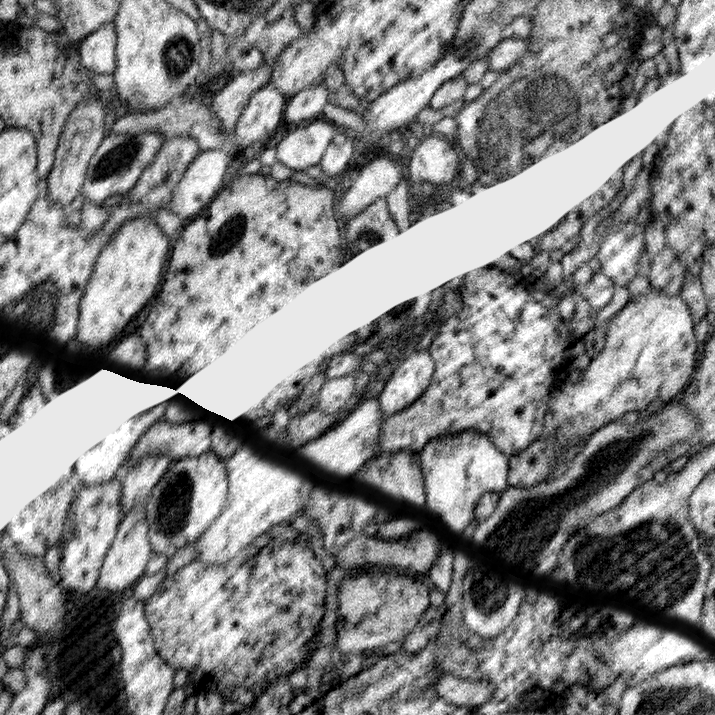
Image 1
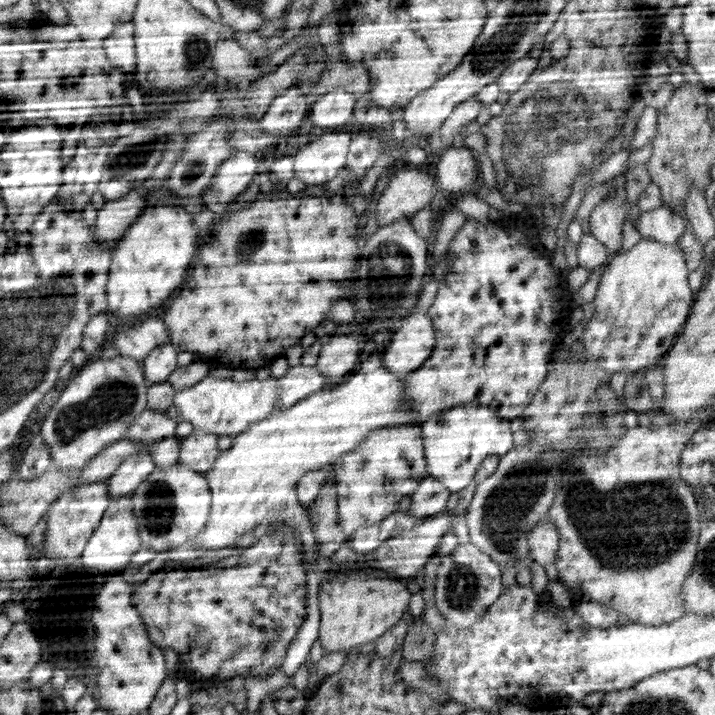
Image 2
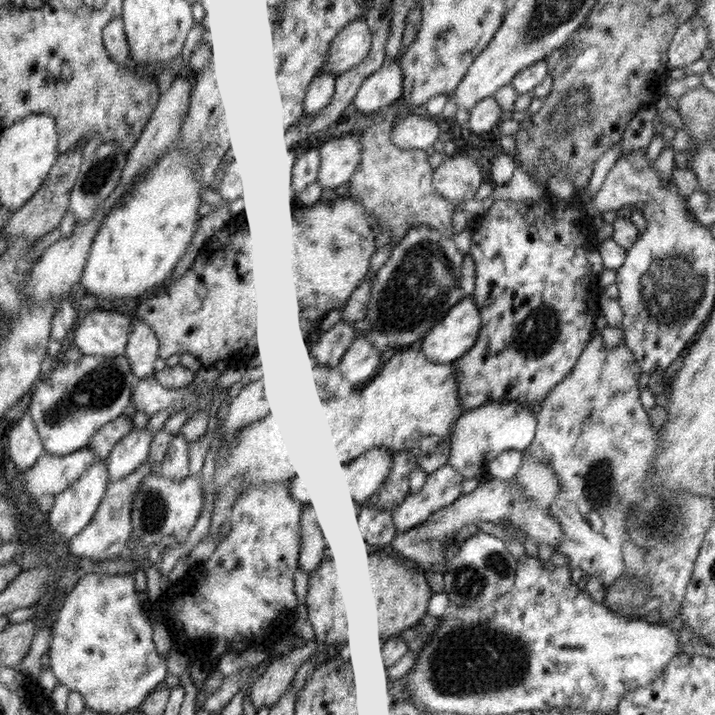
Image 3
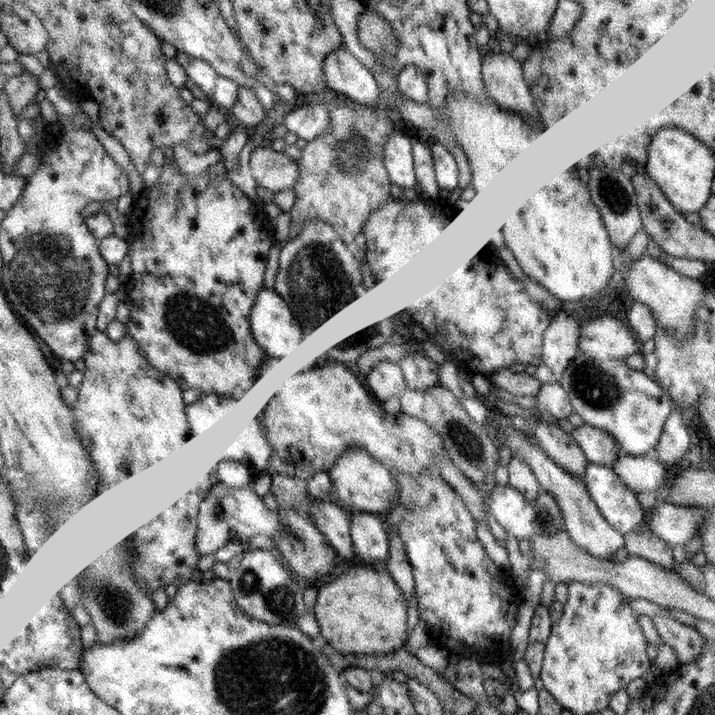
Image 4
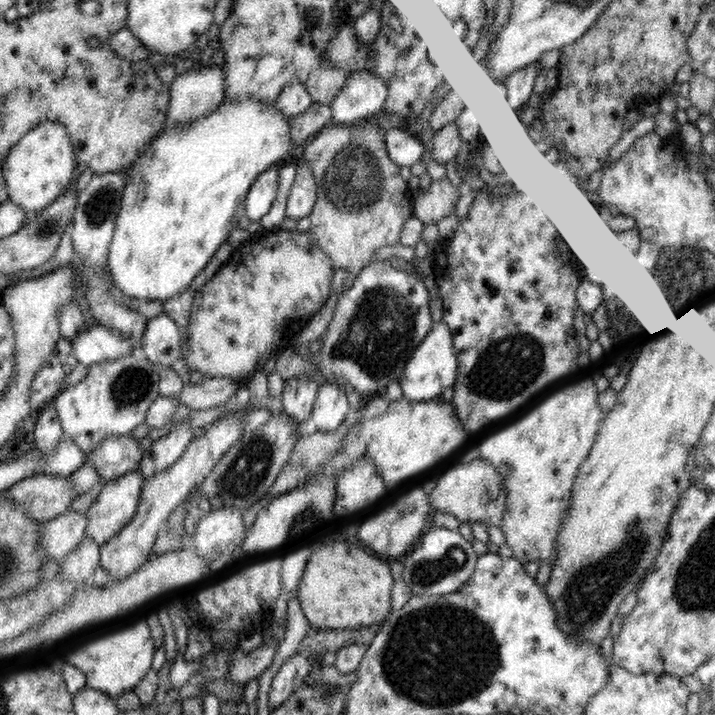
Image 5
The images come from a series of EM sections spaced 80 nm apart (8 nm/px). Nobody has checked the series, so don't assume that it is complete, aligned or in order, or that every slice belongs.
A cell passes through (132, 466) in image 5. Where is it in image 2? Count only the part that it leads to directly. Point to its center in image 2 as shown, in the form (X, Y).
(150, 427)

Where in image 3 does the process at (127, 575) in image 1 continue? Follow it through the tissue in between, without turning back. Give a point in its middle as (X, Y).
(112, 528)

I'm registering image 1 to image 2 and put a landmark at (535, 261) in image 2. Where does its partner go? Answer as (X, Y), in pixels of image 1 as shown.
(545, 300)

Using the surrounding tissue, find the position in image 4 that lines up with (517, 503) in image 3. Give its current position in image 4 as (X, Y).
(224, 519)

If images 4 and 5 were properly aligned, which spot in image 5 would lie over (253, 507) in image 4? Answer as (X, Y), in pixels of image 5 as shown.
(443, 489)

